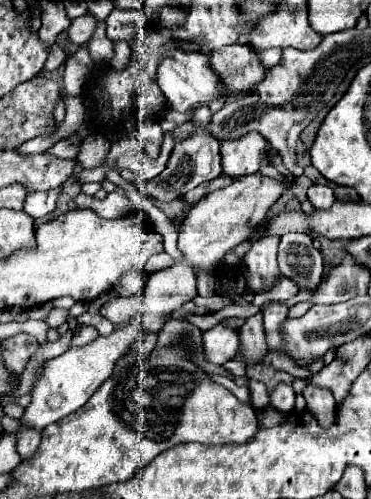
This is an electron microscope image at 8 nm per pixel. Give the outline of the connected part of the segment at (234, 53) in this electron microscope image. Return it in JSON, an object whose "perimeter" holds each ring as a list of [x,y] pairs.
{"perimeter":[[[227,45],[211,53],[213,69],[223,77],[231,93],[243,93],[253,89],[261,77],[265,77],[267,67],[259,59],[259,51],[251,45]]]}

